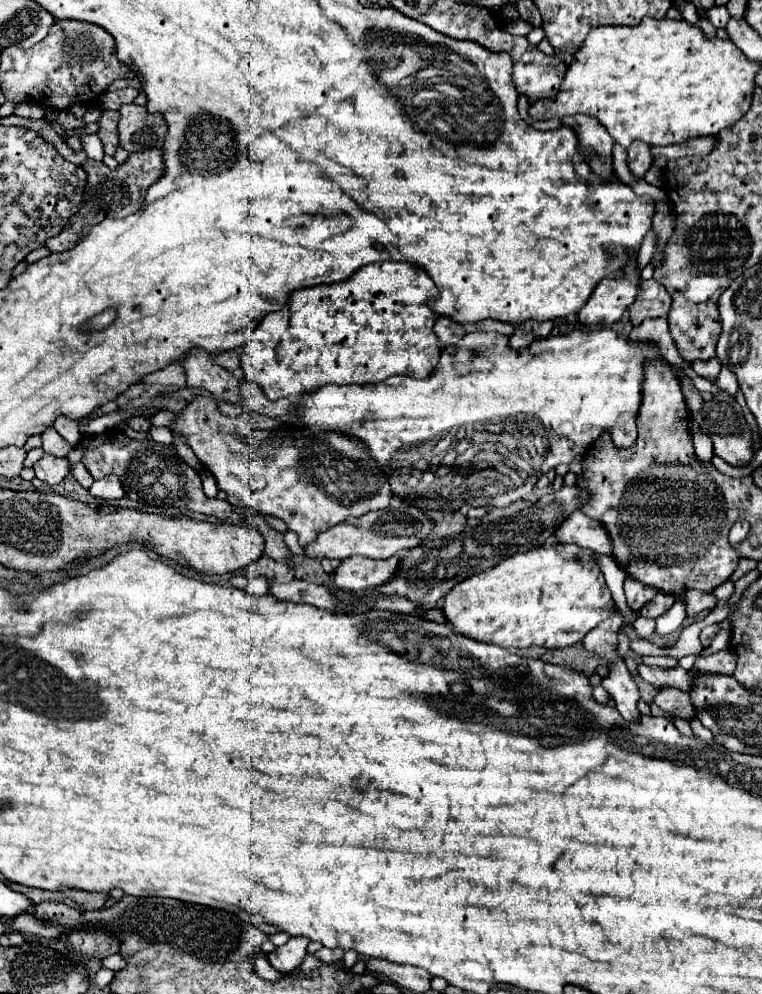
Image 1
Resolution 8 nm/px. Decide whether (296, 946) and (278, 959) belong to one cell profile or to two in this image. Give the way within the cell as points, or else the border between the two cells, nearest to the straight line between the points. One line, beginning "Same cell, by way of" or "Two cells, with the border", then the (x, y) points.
Same cell, by way of (291, 957)

